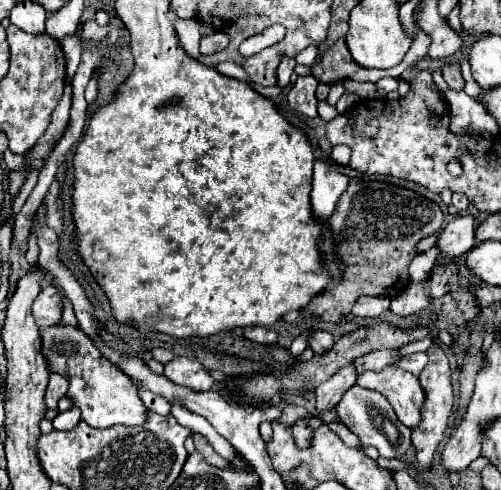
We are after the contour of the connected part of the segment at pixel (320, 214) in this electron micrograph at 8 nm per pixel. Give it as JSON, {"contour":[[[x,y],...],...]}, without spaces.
{"contour":[[[317,160],[313,168],[311,212],[317,220],[327,222],[333,214],[339,196],[345,192],[349,178],[337,172],[337,166],[329,160]]]}

